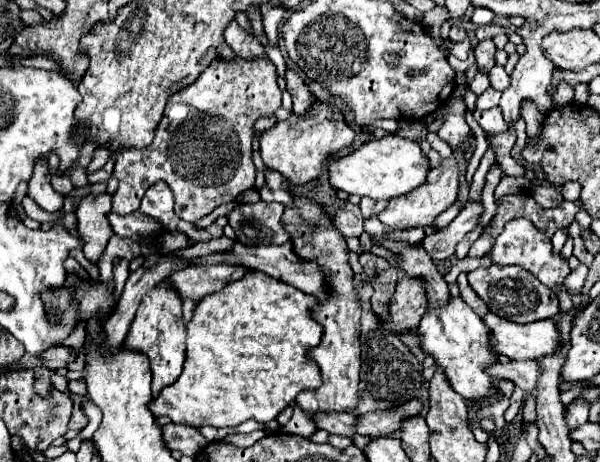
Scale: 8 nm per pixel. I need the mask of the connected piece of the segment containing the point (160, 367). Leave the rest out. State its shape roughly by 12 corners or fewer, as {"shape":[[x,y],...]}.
{"shape":[[156,285],[142,297],[124,349],[148,357],[152,397],[186,359],[182,299]]}

